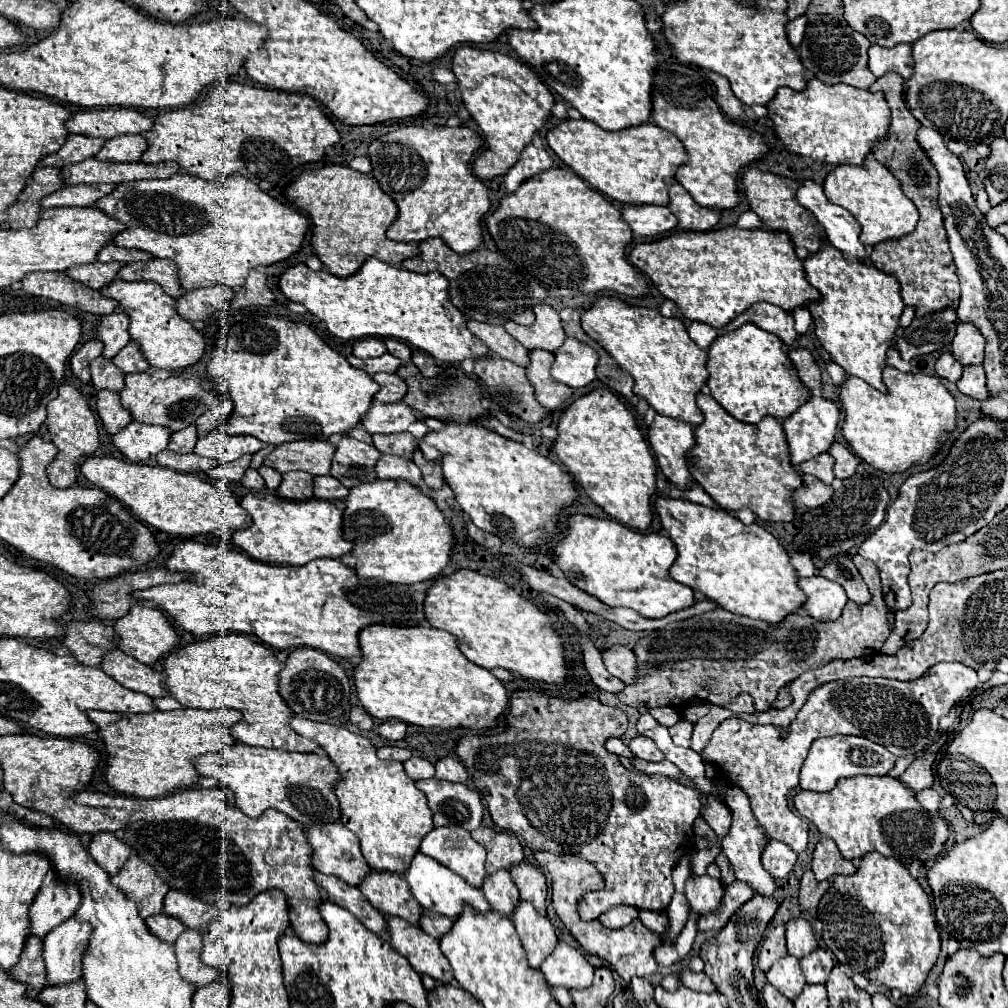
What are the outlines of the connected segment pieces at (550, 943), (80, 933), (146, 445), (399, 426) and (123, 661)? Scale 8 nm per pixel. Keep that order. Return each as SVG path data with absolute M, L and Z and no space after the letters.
M520 901L512 913L512 921L518 929L522 947L532 967L540 967L558 943L556 931L548 917L542 917L530 901Z
M76 917L66 919L44 937L44 961L48 985L78 981L82 977L82 957L88 949L92 925Z
M132 421L118 435L112 437L114 445L134 463L142 463L166 449L170 431L162 425L146 425Z
M404 401L398 403L374 403L362 425L368 433L400 433L408 431L408 427L418 421L414 409L410 409Z
M112 651L104 659L106 661L100 665L100 669L110 677L114 677L120 685L150 695L154 699L168 695L168 689L164 685L164 673L154 671L152 667L136 661L134 657L122 651Z

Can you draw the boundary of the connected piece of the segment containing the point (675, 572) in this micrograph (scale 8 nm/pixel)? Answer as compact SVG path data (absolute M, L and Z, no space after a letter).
M658 497L656 511L664 531L678 547L678 559L670 567L674 581L702 591L730 613L772 625L802 609L806 595L798 587L798 573L790 563L790 555L760 525L744 525L724 509L708 509L686 499Z

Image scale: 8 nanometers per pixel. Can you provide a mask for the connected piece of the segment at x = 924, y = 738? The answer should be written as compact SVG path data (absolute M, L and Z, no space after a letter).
M936 663L924 673L924 677L908 683L870 677L832 681L828 685L820 685L820 689L814 689L808 695L808 703L804 703L796 721L792 721L786 737L782 737L780 729L748 725L746 721L732 717L714 731L702 757L726 771L730 781L740 783L740 787L750 795L754 817L770 839L782 841L796 853L802 853L808 845L808 821L790 811L788 795L798 787L800 767L814 739L838 733L856 735L884 745L898 757L914 755L926 751L928 745L936 741L938 721L978 687L980 681L976 671L960 663Z

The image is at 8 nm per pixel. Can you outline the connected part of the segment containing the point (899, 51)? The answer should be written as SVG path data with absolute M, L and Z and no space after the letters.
M872 45L868 67L876 77L882 77L888 71L894 71L894 73L900 73L904 79L910 79L912 71L914 71L912 47L910 45L896 45L892 49L884 49L884 47Z

